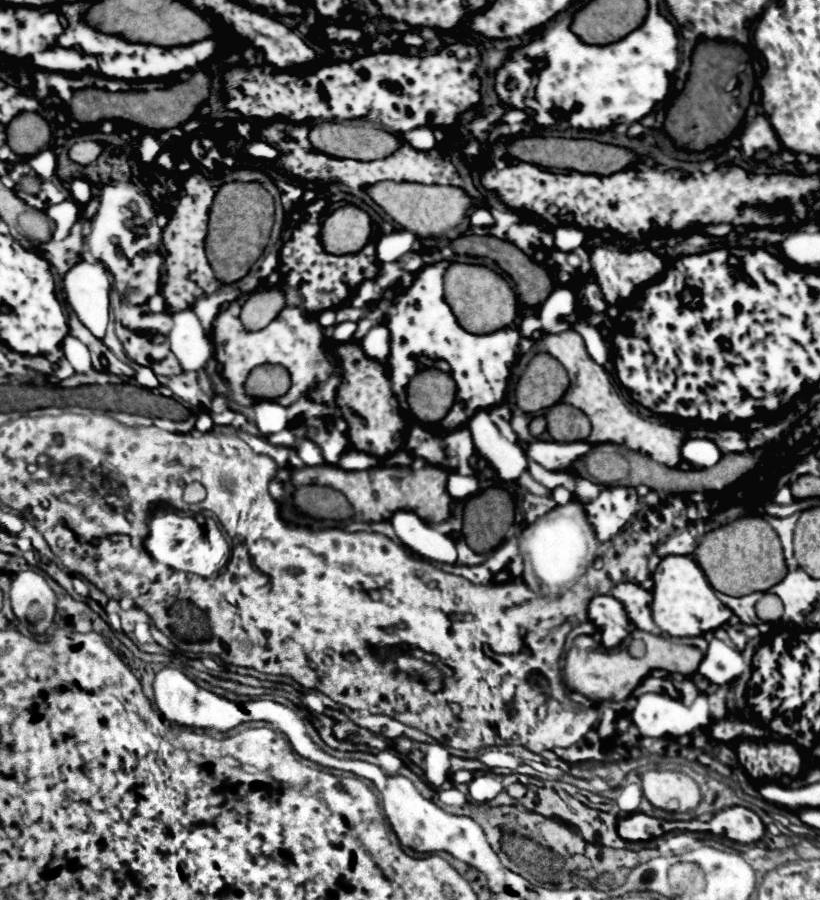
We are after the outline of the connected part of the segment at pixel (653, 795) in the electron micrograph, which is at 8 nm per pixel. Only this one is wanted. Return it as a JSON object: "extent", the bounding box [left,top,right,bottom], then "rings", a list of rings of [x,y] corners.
{"extent":[642,770,700,812],"rings":[[[646,770],[642,792],[654,808],[668,812],[690,812],[700,802],[698,784],[676,770]]]}

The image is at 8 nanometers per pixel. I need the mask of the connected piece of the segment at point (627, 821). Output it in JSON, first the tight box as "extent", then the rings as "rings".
{"extent":[618,812,666,842],"rings":[[[640,812],[636,814],[630,814],[626,818],[622,818],[618,822],[618,834],[626,841],[640,842],[642,840],[650,840],[654,836],[660,836],[666,832],[662,820],[658,818],[648,818]]]}

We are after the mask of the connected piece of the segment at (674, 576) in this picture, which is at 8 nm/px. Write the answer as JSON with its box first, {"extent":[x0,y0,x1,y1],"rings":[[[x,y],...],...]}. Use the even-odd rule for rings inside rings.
{"extent":[652,556,732,636],"rings":[[[666,556],[652,574],[652,580],[652,618],[670,636],[702,636],[720,628],[732,616],[732,610],[716,598],[714,588],[692,556]]]}

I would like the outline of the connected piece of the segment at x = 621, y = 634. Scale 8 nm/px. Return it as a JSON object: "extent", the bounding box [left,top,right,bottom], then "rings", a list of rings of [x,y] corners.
{"extent":[588,596,628,648],"rings":[[[594,596],[588,604],[588,618],[596,626],[602,636],[602,644],[606,648],[618,646],[628,634],[628,616],[624,614],[624,606],[616,602],[616,598]]]}

